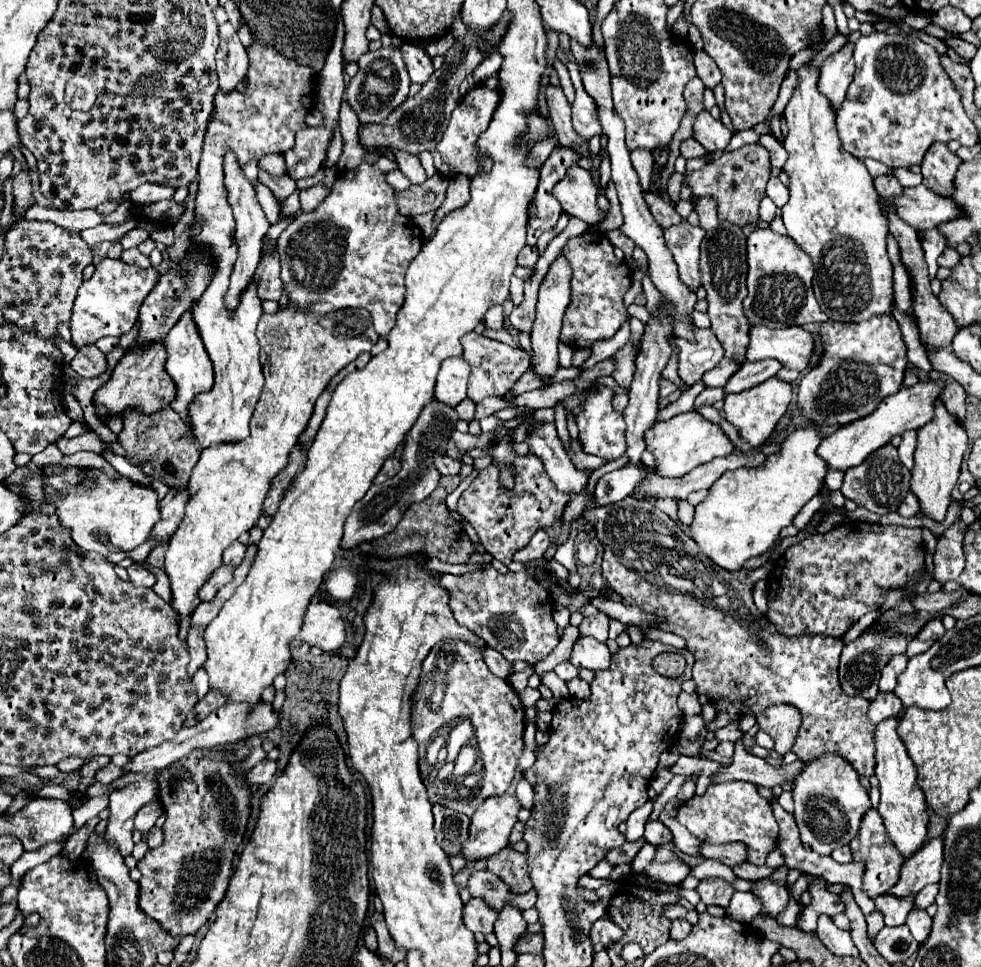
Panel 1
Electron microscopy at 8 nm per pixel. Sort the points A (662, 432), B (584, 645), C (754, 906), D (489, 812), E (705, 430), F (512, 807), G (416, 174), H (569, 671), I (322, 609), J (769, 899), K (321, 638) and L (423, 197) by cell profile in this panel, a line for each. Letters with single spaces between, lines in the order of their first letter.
A E
B
C
D F
G
H
I K
J
L

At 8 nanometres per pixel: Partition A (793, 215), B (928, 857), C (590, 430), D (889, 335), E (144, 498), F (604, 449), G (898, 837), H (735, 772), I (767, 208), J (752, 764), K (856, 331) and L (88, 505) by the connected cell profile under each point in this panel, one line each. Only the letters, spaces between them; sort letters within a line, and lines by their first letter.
A
B
C F
D K
E L
G
H J
I

